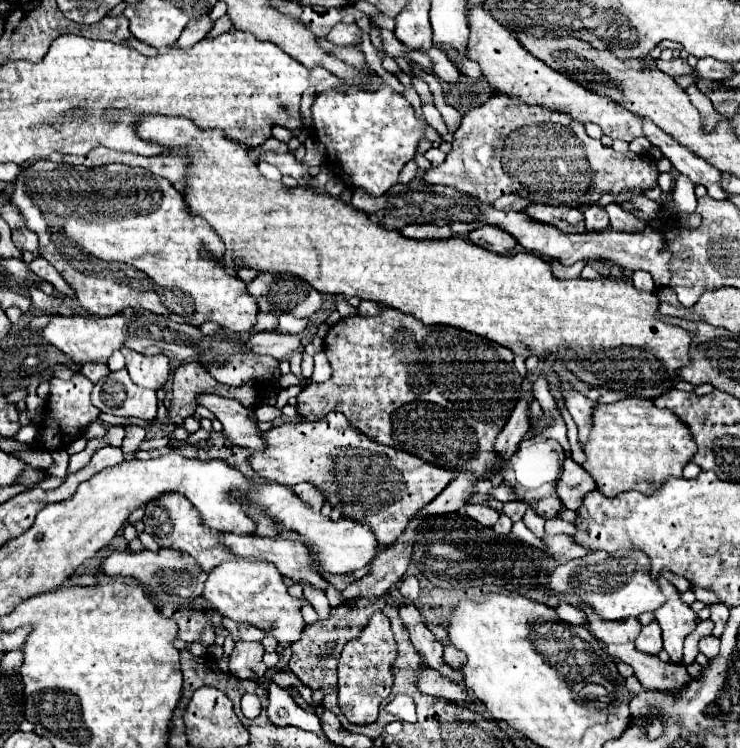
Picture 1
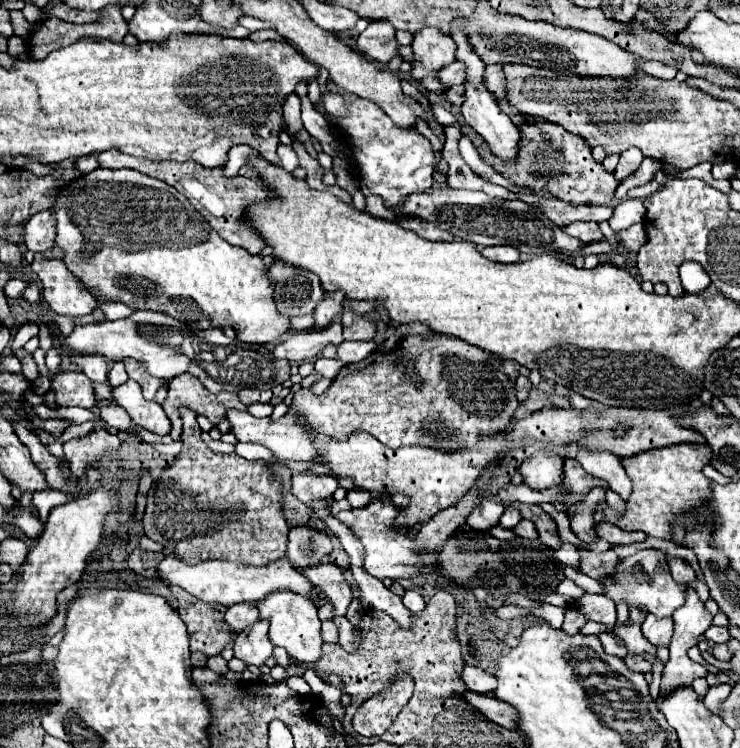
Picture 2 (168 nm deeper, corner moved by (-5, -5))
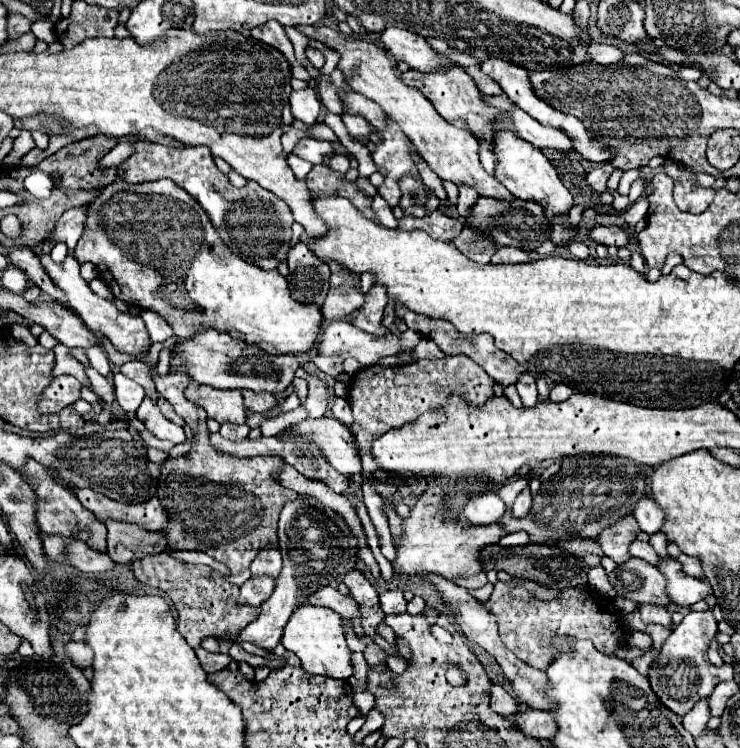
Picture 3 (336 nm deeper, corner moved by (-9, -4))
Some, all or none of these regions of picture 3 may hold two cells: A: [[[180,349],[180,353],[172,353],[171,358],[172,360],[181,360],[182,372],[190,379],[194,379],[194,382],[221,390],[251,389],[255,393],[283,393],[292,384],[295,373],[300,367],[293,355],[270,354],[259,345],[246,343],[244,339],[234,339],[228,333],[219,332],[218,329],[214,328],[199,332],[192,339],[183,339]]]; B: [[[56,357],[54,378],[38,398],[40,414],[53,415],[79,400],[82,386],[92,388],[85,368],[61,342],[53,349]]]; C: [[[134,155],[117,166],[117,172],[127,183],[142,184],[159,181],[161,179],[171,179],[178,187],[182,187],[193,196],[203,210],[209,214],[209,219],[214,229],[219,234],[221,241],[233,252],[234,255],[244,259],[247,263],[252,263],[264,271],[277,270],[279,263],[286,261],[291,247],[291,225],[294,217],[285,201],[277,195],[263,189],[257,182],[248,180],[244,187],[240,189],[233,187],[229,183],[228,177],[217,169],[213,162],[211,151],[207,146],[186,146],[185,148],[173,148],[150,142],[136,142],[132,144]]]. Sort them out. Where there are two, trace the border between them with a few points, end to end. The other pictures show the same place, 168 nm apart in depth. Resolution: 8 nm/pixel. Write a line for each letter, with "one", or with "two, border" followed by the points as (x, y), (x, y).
A: one
B: two, border (54, 378), (61, 374), (70, 374), (82, 385)
C: one

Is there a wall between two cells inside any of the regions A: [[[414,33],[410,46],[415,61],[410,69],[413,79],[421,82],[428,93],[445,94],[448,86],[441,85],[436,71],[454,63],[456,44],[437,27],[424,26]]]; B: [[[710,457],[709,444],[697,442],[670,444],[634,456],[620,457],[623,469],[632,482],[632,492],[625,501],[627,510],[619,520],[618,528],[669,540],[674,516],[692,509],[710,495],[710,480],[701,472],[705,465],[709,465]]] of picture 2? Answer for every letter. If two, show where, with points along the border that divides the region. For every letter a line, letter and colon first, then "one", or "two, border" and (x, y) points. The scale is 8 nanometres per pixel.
A: one
B: one

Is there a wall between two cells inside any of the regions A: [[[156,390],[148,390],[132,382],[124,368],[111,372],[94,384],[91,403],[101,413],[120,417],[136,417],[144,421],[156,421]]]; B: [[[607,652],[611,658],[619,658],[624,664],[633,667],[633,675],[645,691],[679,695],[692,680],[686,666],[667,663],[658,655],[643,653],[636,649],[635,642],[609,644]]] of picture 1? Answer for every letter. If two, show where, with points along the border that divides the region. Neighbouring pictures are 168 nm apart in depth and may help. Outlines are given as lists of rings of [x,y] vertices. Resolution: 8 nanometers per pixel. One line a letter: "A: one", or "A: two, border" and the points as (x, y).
A: one
B: one

